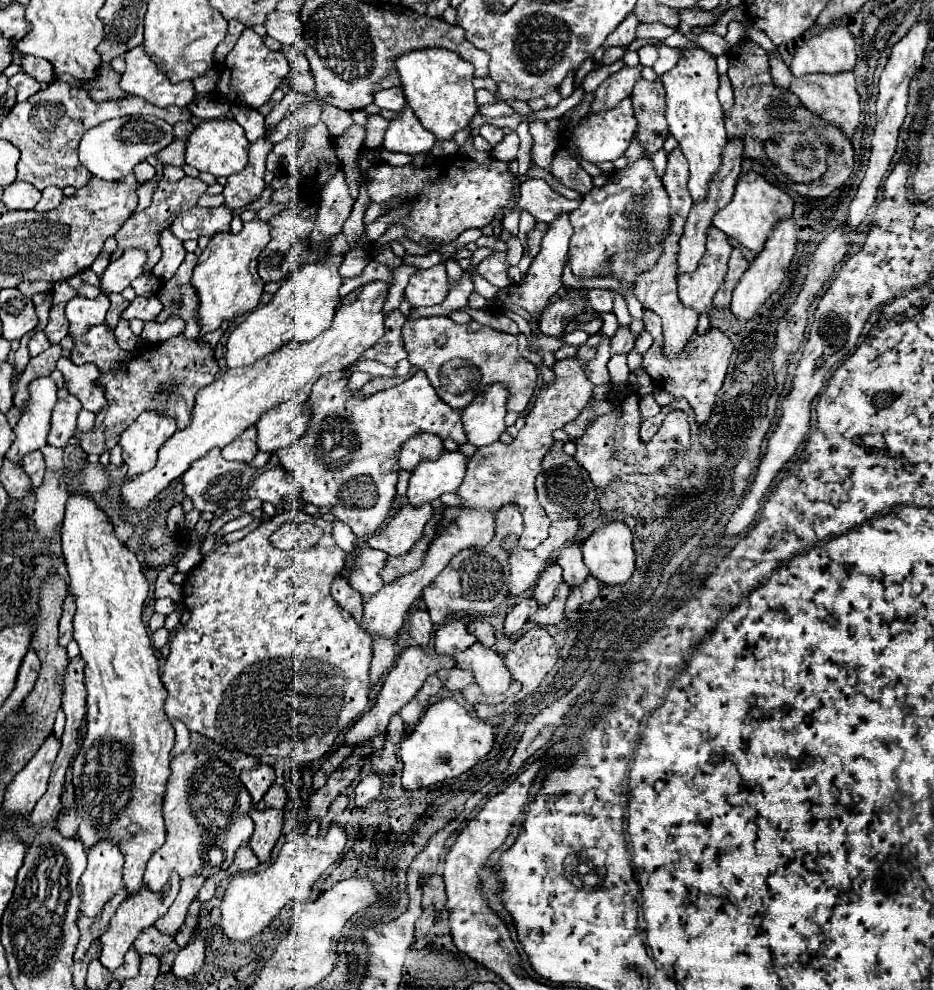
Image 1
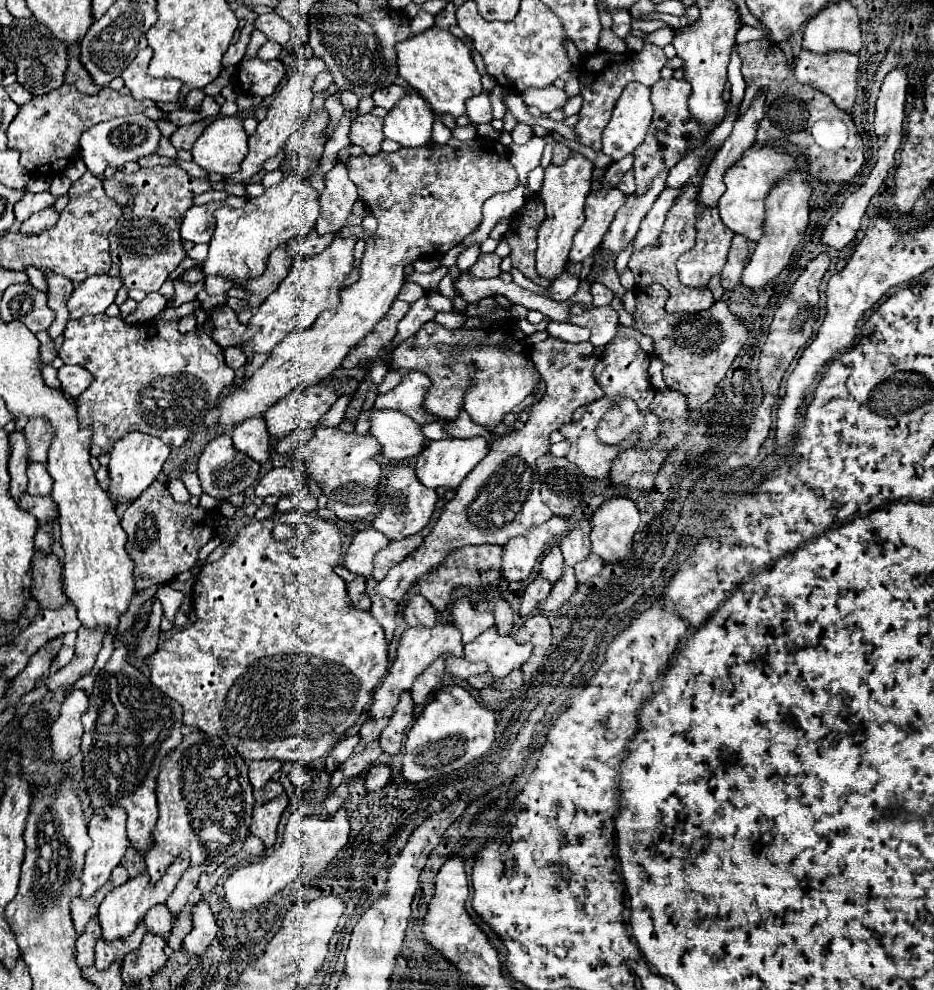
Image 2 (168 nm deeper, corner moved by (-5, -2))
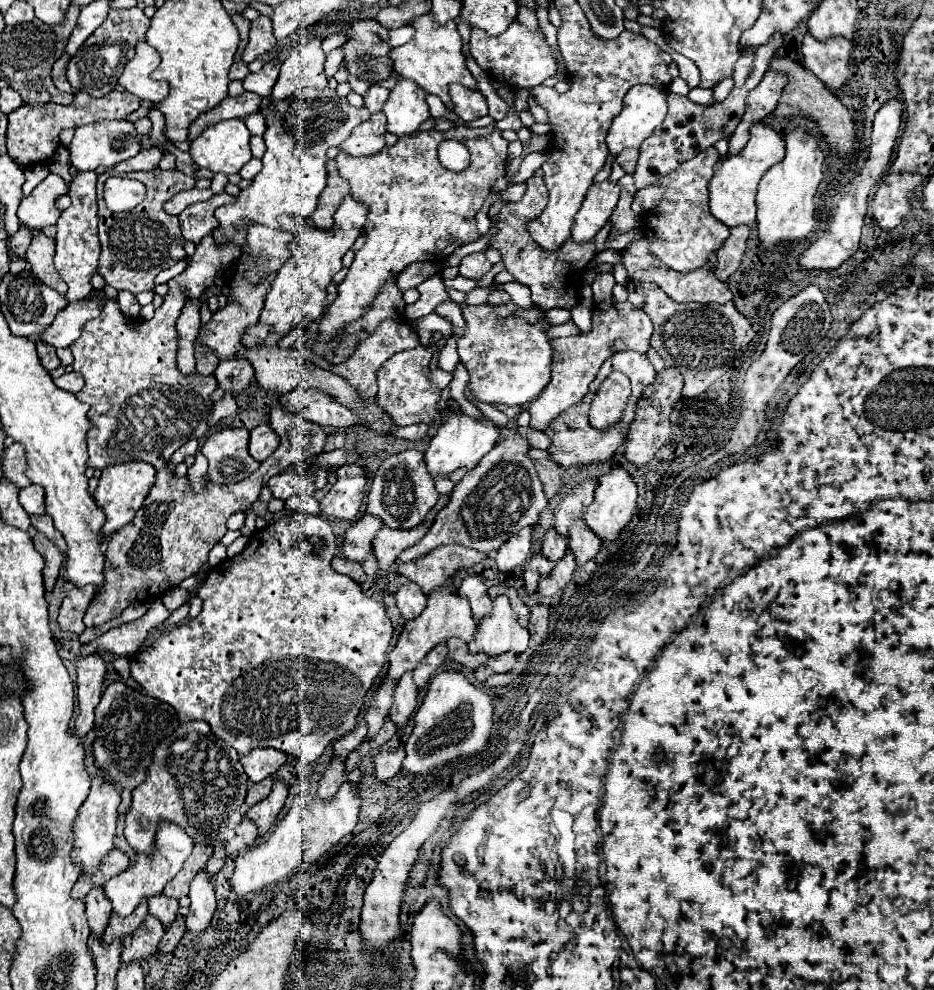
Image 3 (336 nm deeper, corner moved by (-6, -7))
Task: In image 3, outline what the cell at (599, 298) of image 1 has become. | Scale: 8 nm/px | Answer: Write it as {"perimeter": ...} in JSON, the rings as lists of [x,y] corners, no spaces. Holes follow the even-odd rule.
{"perimeter":[[[599,272],[591,284],[593,288],[593,300],[599,302],[599,300],[605,300],[605,296],[611,296],[611,288],[615,284],[615,278],[611,272]]]}

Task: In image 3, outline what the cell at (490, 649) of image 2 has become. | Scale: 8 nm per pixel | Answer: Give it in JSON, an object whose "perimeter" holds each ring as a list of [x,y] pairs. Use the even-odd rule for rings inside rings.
{"perimeter":[[[505,594],[493,600],[493,610],[479,622],[479,628],[469,642],[471,652],[485,652],[487,656],[513,650],[521,654],[527,650],[529,630],[517,622],[517,614]]]}

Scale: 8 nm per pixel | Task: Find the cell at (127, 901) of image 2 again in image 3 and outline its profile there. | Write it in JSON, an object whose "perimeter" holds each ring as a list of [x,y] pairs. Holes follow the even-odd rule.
{"perimeter":[[[163,820],[157,826],[155,846],[153,846],[151,856],[137,852],[135,860],[127,866],[127,870],[123,870],[121,874],[117,874],[111,880],[107,880],[105,894],[109,896],[109,900],[113,904],[113,912],[117,912],[119,916],[129,916],[143,898],[161,894],[165,884],[181,870],[181,864],[189,856],[191,850],[193,850],[193,838],[179,824]]]}

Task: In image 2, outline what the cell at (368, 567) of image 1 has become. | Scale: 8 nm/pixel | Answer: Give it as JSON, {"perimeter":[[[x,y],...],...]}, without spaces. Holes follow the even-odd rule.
{"perimeter":[[[368,527],[366,531],[360,531],[352,545],[346,551],[344,557],[344,567],[356,575],[362,575],[366,579],[372,577],[372,563],[378,551],[388,547],[388,539],[380,535],[374,527]]]}

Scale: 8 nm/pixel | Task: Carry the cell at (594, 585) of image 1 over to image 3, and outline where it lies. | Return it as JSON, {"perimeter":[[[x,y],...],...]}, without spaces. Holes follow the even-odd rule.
{"perimeter":[[[579,518],[579,520],[573,520],[569,526],[569,548],[575,554],[577,564],[583,566],[599,552],[601,538],[585,524],[585,520]]]}

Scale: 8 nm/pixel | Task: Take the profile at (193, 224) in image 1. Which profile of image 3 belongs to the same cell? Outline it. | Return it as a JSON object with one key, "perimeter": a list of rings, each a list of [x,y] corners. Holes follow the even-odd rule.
{"perimeter":[[[221,192],[221,194],[215,194],[207,202],[197,202],[197,204],[191,204],[189,208],[185,208],[179,214],[179,224],[181,224],[183,238],[199,244],[203,236],[207,236],[209,232],[213,232],[217,228],[217,218],[213,216],[213,210],[217,206],[229,204],[233,200],[235,200],[233,196],[229,196],[227,192]]]}

